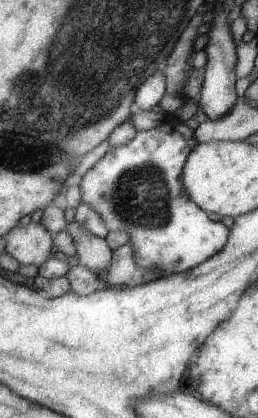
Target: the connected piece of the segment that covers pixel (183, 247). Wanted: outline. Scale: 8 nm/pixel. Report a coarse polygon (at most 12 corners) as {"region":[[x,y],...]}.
{"region":[[169,117],[110,146],[81,202],[162,276],[229,228],[182,185],[193,130]]}

